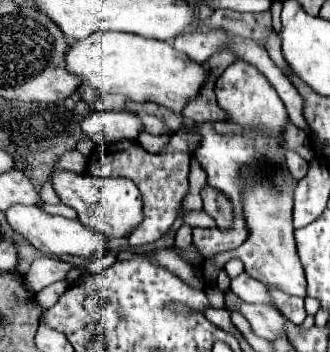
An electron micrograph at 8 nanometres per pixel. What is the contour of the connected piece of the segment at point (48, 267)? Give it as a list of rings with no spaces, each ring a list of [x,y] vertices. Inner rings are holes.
[[[40,257],[40,259],[36,259],[32,263],[30,271],[26,273],[26,285],[30,287],[30,291],[38,293],[46,285],[64,279],[66,277],[66,271],[70,271],[70,267],[74,267],[74,265],[72,263],[66,263],[66,261],[60,261],[60,259]]]

